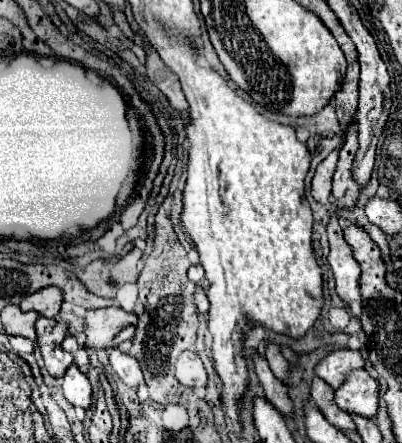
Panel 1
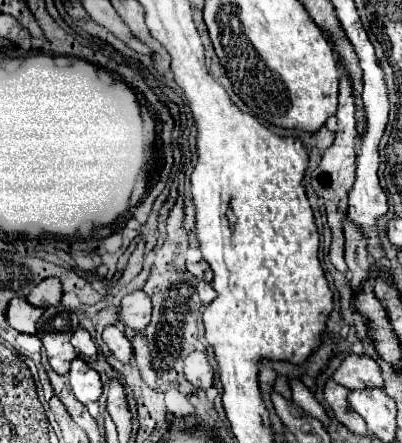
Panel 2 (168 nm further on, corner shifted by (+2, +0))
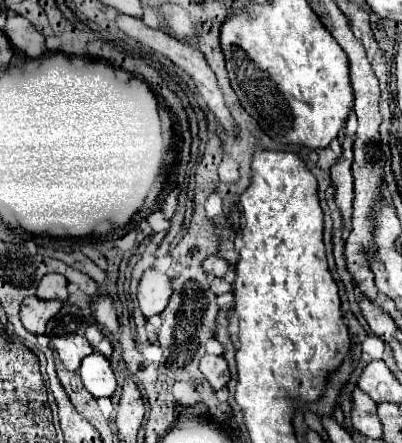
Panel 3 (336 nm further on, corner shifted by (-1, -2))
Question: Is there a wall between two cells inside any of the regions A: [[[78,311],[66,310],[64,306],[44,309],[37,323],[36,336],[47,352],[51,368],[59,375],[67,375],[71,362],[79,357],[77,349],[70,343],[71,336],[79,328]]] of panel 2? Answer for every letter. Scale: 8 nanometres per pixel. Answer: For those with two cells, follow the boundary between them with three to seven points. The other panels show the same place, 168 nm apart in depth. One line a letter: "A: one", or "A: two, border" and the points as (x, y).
A: one

